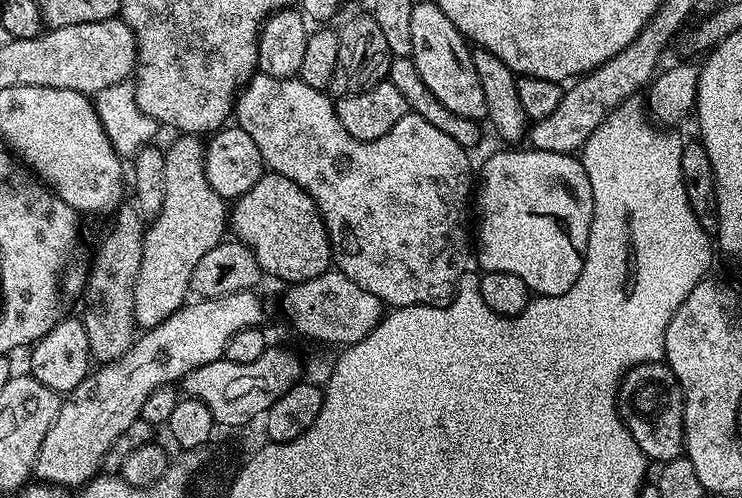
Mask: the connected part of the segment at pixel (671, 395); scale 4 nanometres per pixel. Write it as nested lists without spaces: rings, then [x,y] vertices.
[[[667,363],[639,364],[632,368],[620,384],[618,403],[620,417],[649,461],[677,460],[685,455],[684,392]]]

